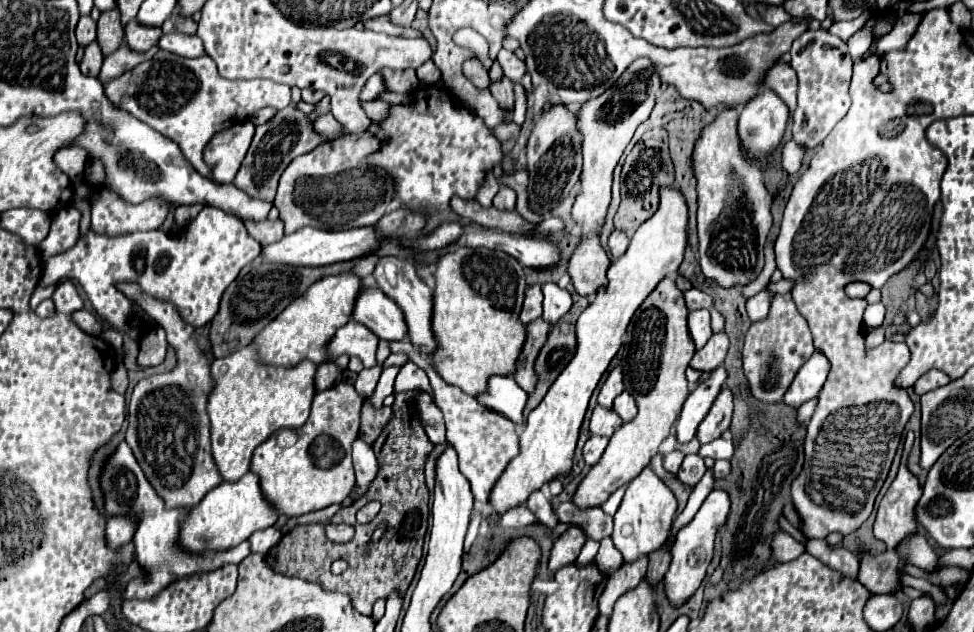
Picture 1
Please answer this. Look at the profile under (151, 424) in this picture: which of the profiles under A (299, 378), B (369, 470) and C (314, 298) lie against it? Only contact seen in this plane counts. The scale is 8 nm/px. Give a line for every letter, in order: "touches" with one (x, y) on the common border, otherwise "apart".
A: touches (209, 424)
B: apart
C: apart

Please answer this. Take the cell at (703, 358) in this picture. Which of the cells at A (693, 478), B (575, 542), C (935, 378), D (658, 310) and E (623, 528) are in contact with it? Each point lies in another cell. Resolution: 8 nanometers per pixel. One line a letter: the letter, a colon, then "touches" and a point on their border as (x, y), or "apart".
A: apart
B: apart
C: apart
D: touches (692, 357)
E: apart

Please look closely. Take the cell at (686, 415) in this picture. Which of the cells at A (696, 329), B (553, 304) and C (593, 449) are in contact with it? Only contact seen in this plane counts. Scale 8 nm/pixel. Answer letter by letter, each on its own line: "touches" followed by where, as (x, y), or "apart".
A: apart
B: apart
C: apart

